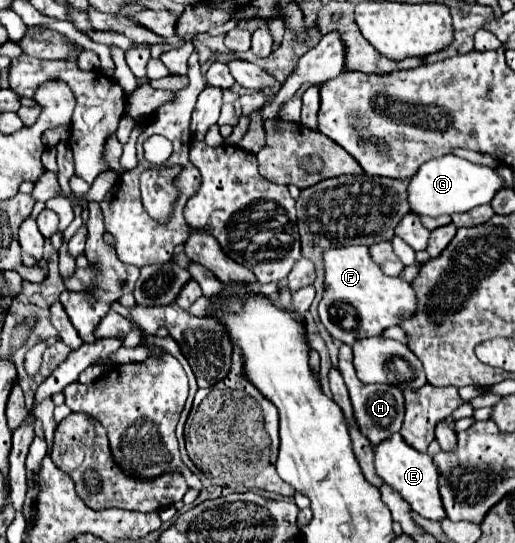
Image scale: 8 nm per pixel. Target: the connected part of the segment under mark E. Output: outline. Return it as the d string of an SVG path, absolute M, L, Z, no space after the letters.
M394 433L390 439L374 447L374 465L378 475L410 503L412 511L434 521L440 521L446 517L440 501L440 493L438 493L438 473L436 473L436 467L432 465L432 457L416 451L414 447L408 447L408 443L402 439L400 433Z

